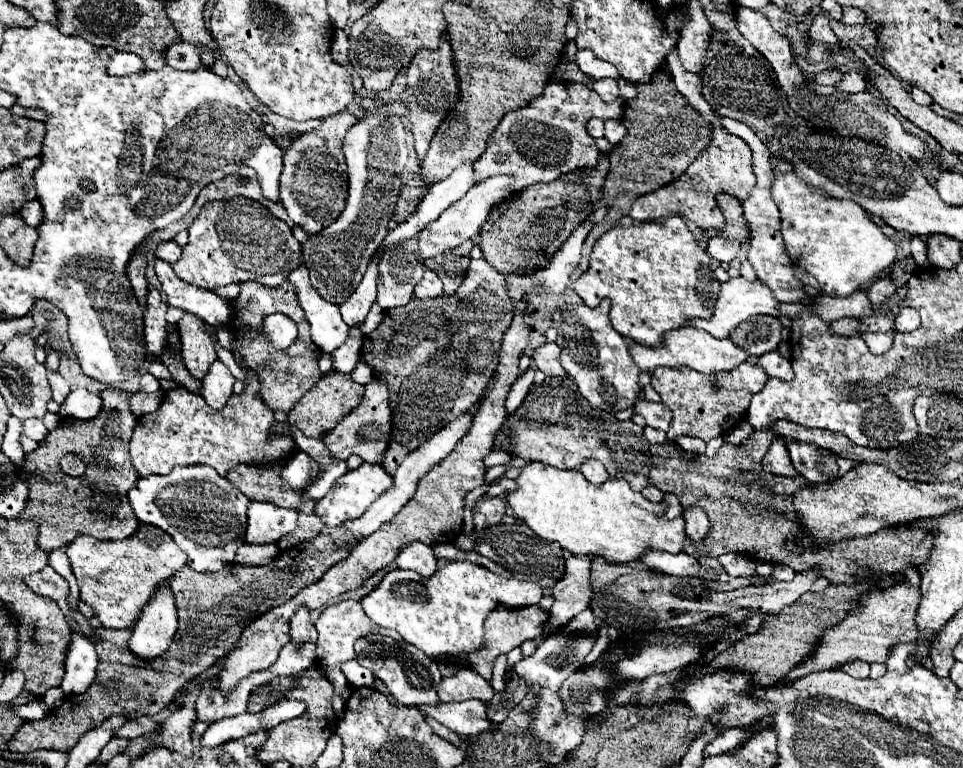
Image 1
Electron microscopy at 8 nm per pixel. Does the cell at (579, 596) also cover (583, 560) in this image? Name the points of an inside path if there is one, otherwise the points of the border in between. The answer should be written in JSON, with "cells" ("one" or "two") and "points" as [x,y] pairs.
{"cells":"one","points":[[582,578]]}

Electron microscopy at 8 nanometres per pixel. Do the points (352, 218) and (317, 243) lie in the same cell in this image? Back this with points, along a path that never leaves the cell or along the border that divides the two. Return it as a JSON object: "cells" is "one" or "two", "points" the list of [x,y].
{"cells":"one","points":[[330,233]]}

